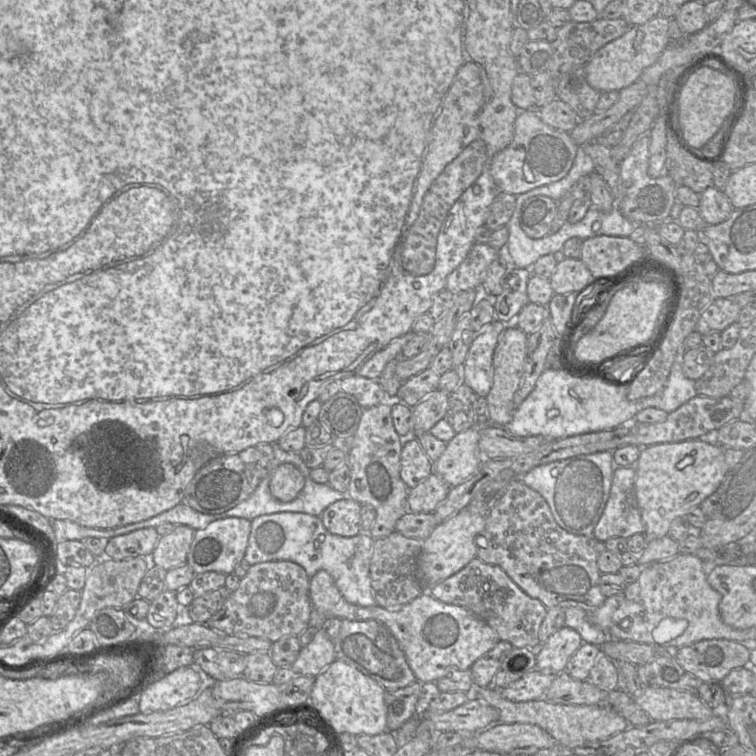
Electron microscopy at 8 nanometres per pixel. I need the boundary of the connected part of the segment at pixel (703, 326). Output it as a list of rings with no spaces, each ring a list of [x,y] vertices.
[[[716,298],[702,313],[695,331],[702,336],[722,332],[728,326],[738,321],[741,309],[731,298]]]

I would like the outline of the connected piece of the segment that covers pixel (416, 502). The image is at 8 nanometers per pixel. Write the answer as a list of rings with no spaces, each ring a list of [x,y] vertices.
[[[433,472],[415,488],[409,489],[407,510],[413,513],[433,513],[444,501],[450,488],[438,474]]]

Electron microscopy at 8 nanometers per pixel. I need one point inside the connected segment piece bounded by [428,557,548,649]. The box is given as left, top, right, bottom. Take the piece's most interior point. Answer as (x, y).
(486, 590)

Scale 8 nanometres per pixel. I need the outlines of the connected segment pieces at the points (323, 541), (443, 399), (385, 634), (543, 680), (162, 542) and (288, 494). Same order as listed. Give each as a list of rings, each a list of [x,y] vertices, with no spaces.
[[[278,512],[251,520],[251,532],[243,560],[250,566],[275,560],[291,561],[303,567],[309,579],[319,570],[325,570],[333,577],[347,602],[361,607],[376,606],[370,577],[374,541],[375,539],[365,532],[352,537],[331,534],[319,516],[300,512]]]
[[[441,389],[432,392],[412,408],[411,436],[419,438],[443,419],[448,409],[450,393]]]
[[[341,620],[340,633],[334,640],[336,659],[358,669],[378,682],[386,691],[404,688],[417,681],[404,652],[385,624],[376,620]]]
[[[533,669],[509,686],[499,689],[501,695],[514,702],[543,698],[556,676]]]
[[[177,525],[165,536],[160,536],[152,552],[152,561],[166,571],[187,563],[187,555],[196,530]]]
[[[282,463],[270,473],[271,495],[280,502],[291,502],[297,498],[305,485],[301,471],[291,463]]]

